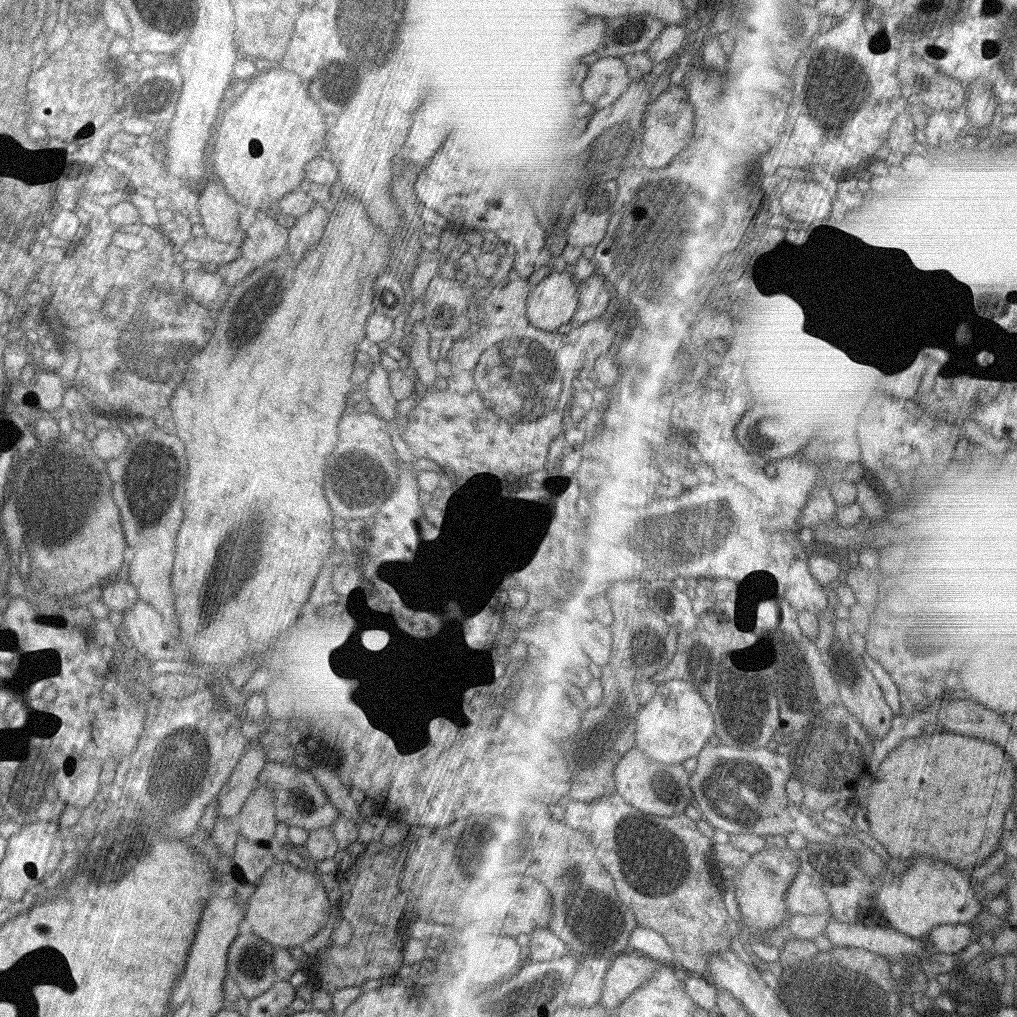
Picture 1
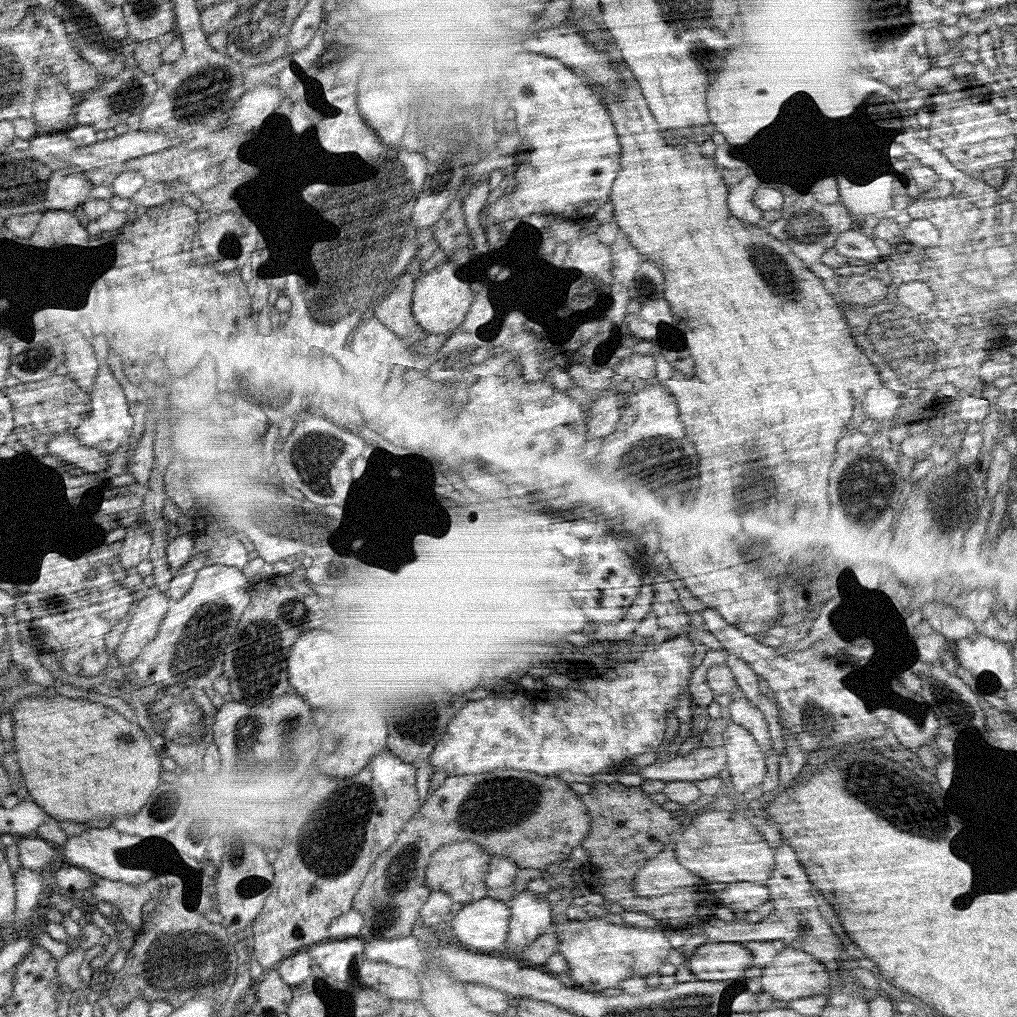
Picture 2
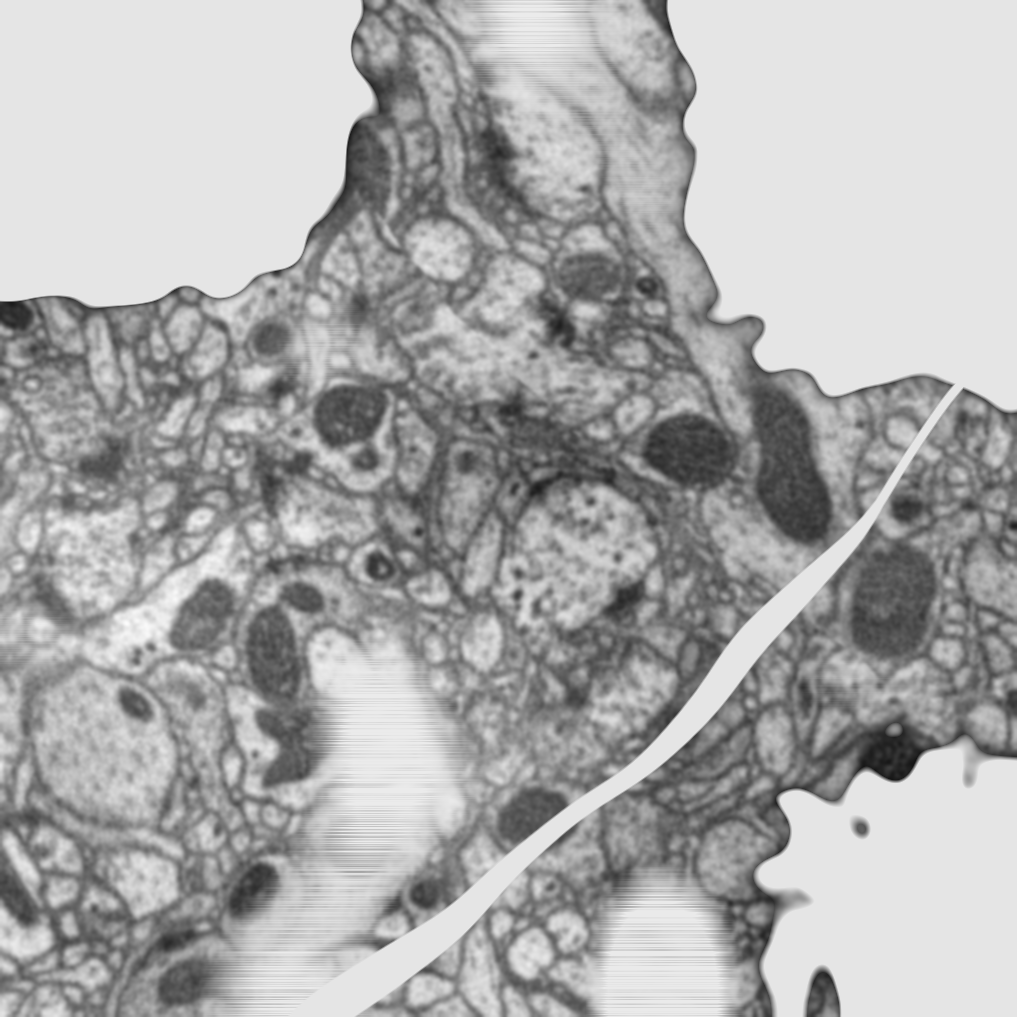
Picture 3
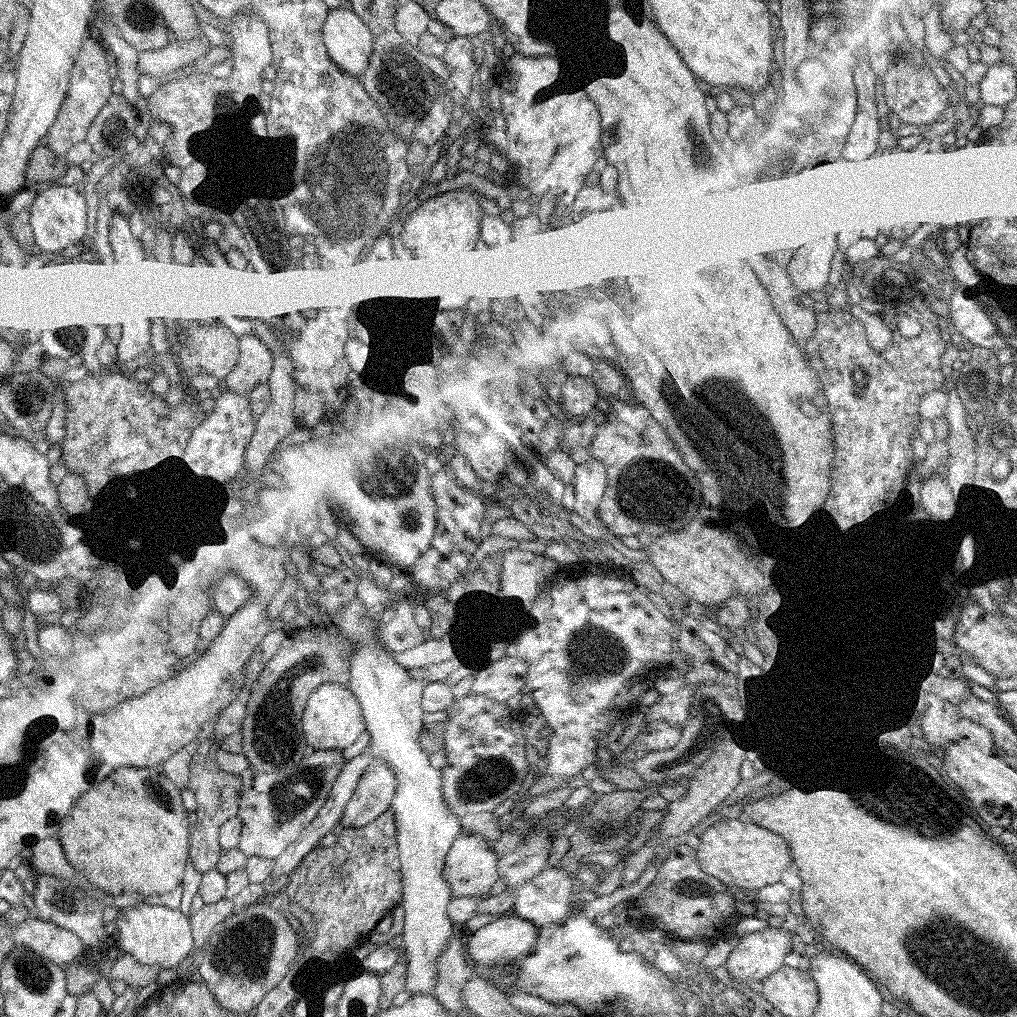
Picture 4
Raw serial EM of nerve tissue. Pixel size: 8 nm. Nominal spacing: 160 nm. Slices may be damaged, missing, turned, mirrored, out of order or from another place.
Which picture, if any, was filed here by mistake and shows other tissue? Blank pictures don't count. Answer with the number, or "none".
none

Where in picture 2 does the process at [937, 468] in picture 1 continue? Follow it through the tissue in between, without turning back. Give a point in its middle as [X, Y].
[111, 424]

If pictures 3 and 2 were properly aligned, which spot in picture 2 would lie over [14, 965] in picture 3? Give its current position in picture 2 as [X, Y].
[6, 946]

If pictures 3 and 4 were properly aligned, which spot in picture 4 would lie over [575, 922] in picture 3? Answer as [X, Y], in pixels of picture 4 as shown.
[552, 908]

